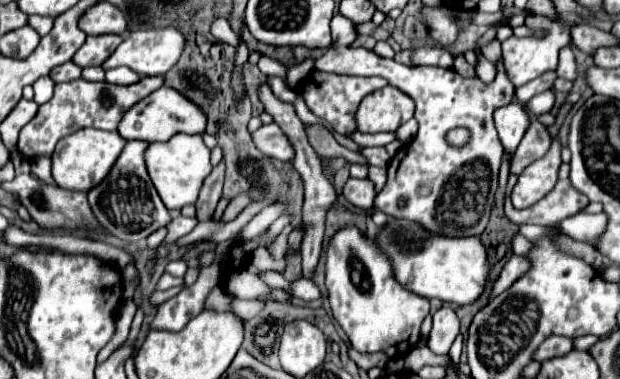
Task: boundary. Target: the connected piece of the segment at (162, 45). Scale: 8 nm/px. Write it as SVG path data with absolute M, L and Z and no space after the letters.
M160 27L160 29L146 29L146 31L130 31L130 35L122 41L122 45L108 57L108 61L102 65L104 69L126 65L134 69L138 75L164 75L172 69L172 65L178 63L182 51L184 51L186 39L178 27Z

